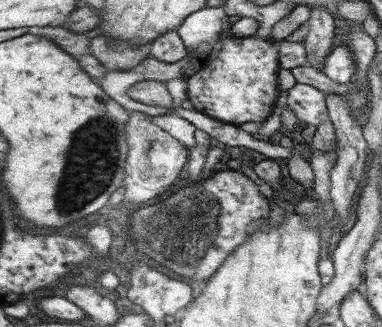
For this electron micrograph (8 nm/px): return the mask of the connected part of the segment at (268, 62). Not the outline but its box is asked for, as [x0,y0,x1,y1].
[185,33,279,126]

